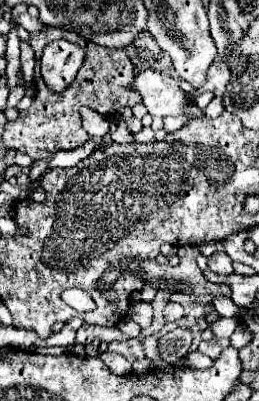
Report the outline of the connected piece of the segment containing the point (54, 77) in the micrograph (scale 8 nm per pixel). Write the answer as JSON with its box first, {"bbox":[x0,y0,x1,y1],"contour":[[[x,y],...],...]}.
{"bbox":[41,39,85,91],"contour":[[[63,39],[49,43],[41,58],[41,77],[45,85],[51,91],[63,91],[73,83],[83,63],[83,57],[85,57],[83,49],[75,43]]]}

